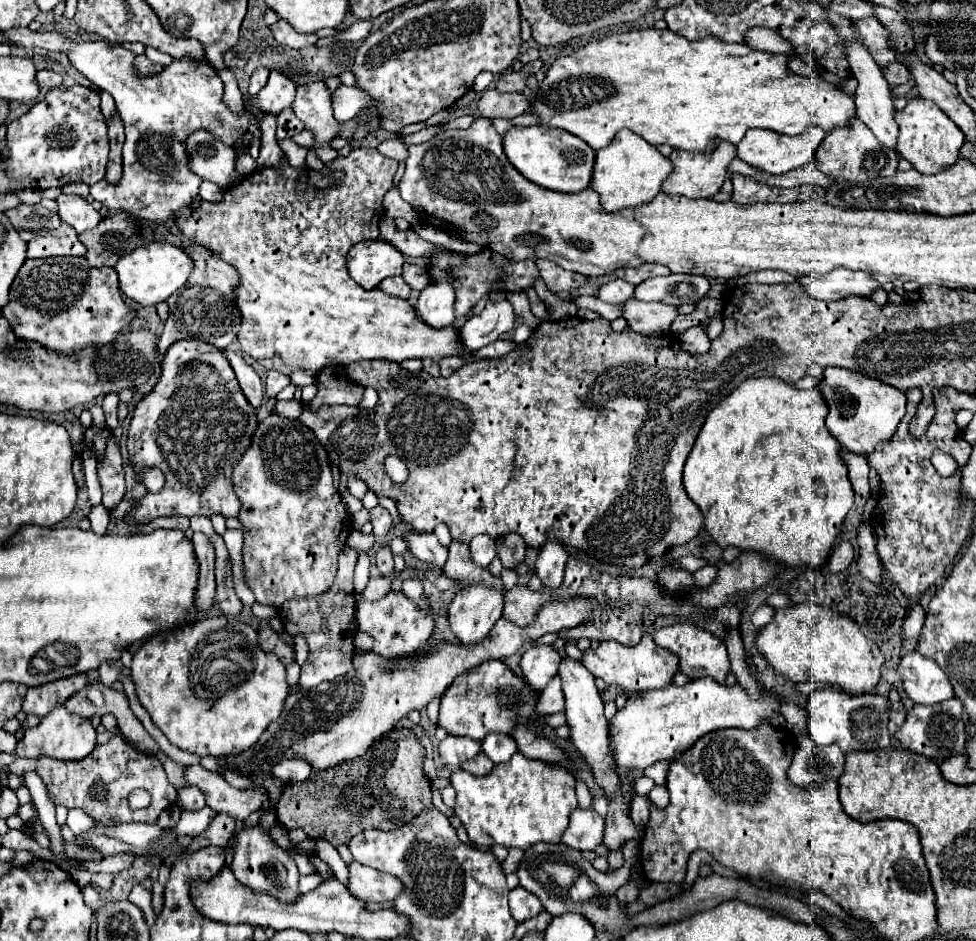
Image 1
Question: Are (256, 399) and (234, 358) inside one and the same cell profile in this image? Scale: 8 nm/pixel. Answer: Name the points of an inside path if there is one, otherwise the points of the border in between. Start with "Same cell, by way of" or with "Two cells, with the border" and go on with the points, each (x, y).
Same cell, by way of (245, 379)

